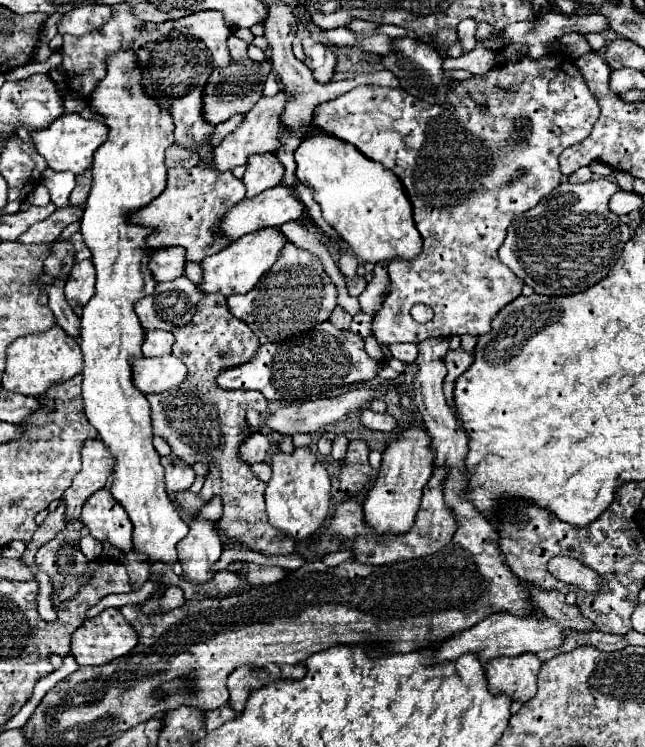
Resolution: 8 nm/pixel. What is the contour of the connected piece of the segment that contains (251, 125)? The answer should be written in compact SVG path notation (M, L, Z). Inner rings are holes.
M278 92L278 94L272 96L272 98L262 96L262 98L256 102L256 106L244 116L242 124L240 124L234 132L230 132L230 134L216 146L216 150L212 152L214 156L212 156L210 166L212 166L214 170L218 170L218 172L226 172L226 170L232 170L232 168L236 168L236 166L246 164L246 160L248 160L250 154L274 152L274 150L280 146L280 144L278 144L278 136L284 132L284 128L282 128L282 124L280 124L280 114L282 114L286 102L288 102L288 94L284 94L284 92Z

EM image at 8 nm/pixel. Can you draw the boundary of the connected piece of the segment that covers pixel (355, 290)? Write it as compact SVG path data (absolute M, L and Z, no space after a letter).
M348 278L348 280L346 280L346 286L348 286L350 296L360 296L360 294L364 292L366 284L368 284L368 282L366 282L364 278Z

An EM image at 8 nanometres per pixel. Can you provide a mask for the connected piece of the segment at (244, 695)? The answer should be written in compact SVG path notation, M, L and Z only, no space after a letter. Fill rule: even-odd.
M268 664L266 668L236 668L228 678L228 690L230 690L230 708L240 714L244 710L244 704L250 696L250 692L268 686L274 680L300 680L304 678L306 668L304 666L278 666Z

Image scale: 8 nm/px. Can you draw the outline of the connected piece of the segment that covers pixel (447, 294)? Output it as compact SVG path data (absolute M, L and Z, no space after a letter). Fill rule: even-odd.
M546 54L542 56L540 60L532 60L528 56L524 56L520 62L516 64L506 64L506 66L500 66L500 68L494 68L490 70L488 74L484 76L474 76L472 80L466 80L466 82L458 82L450 94L448 94L448 104L446 106L432 106L424 100L418 100L410 94L406 94L402 88L384 88L384 86L358 86L354 90L350 90L348 94L336 98L336 100L330 100L330 102L324 102L320 104L316 110L314 110L314 122L316 126L320 126L320 130L324 134L330 134L330 136L336 136L348 144L352 144L356 150L360 150L366 158L370 160L376 160L380 164L384 164L388 170L392 170L404 184L406 188L406 194L412 202L412 208L414 208L414 222L416 222L416 228L418 232L422 234L422 240L424 240L424 246L422 246L422 252L412 258L412 260L404 260L404 258L396 258L390 262L388 266L388 274L390 274L390 294L386 296L380 312L374 316L374 322L372 322L372 334L376 336L378 344L384 344L384 346L390 346L390 344L396 344L396 342L412 342L412 344L420 344L422 340L426 338L448 338L448 336L464 336L464 334L472 334L472 336L480 336L480 334L488 334L490 330L490 320L508 304L512 302L516 296L522 294L522 286L524 282L508 268L504 266L500 260L498 260L498 248L502 246L504 238L506 238L506 230L510 226L510 222L514 220L514 216L534 208L540 198L548 196L558 184L560 184L560 178L562 178L562 172L560 172L560 164L558 164L558 156L564 152L564 148L572 146L572 144L578 144L582 142L590 132L592 132L592 126L596 122L596 118L600 116L600 108L598 108L598 102L596 98L590 94L580 70L574 66L574 62L566 62L570 60L566 54ZM470 92L480 92L486 96L488 100L488 106L486 110L480 110L472 98L468 96ZM524 168L526 174L522 178L518 178L516 182L510 182L510 178L514 176L516 170ZM414 304L428 304L432 310L434 310L434 318L426 324L418 324L412 316L410 316L410 308Z

